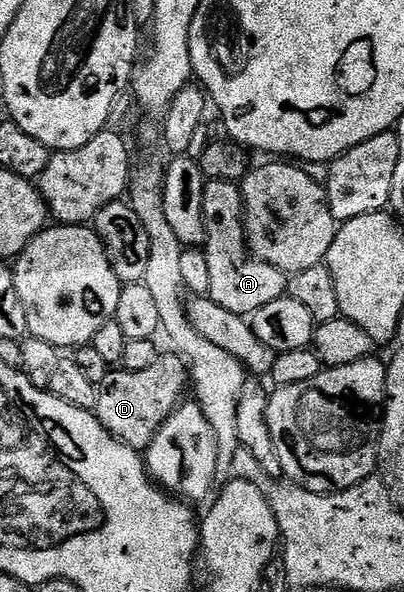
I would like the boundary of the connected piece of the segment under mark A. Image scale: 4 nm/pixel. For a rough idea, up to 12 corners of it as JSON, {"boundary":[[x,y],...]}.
{"boundary":[[242,188],[204,189],[212,289],[243,317],[288,291],[286,272],[246,244]]}

